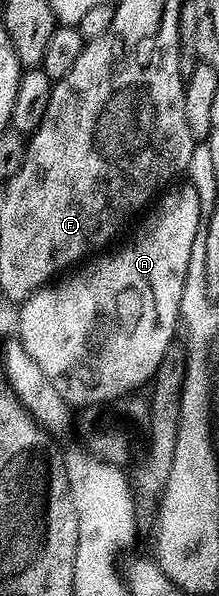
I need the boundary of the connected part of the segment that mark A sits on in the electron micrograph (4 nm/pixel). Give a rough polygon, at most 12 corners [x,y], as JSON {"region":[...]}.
{"region":[[190,184],[20,303],[70,407],[140,391],[178,333]]}

